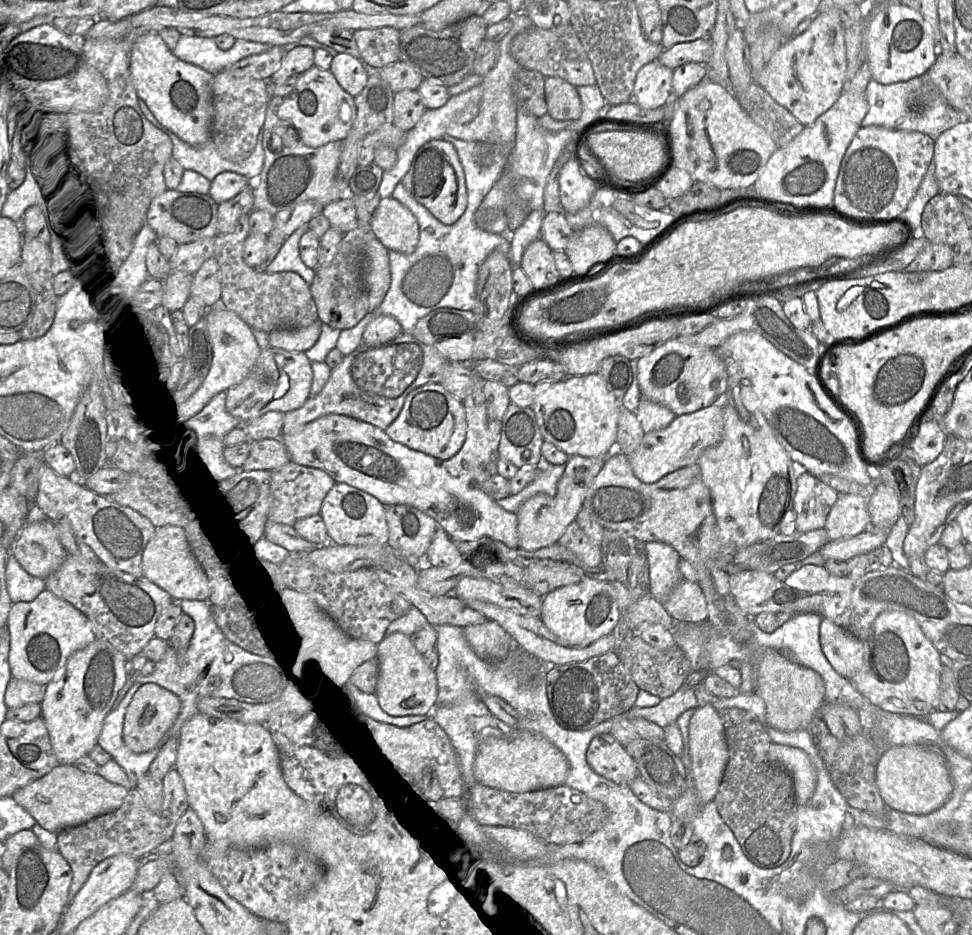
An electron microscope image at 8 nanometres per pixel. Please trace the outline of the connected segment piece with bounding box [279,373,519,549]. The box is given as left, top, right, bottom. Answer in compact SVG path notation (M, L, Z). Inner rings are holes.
M474 373L474 384L462 401L466 413L467 432L463 446L448 460L440 460L390 439L386 433L371 424L343 415L329 414L320 417L292 435L279 437L287 449L291 462L327 473L335 483L344 483L366 492L384 506L409 505L433 518L452 540L476 541L491 538L509 548L519 547L518 519L515 513L500 507L483 490L482 485L492 475L490 463L495 459L490 446L484 385L486 380Z

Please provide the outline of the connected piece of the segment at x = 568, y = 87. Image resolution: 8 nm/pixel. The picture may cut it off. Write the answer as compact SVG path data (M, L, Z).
M556 76L545 78L547 113L555 120L577 121L582 105L577 87Z

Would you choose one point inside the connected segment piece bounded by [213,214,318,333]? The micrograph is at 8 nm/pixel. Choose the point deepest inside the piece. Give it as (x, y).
(266, 302)

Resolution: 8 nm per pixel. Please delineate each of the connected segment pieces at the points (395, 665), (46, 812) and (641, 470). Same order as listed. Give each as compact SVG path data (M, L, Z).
M394 633L377 646L378 683L376 700L381 709L392 717L430 715L437 707L438 684L436 673L425 663L410 637Z
M59 764L43 777L18 789L11 797L29 812L36 822L51 833L84 824L117 810L129 790L111 783L97 773L85 773L74 765Z
M722 401L693 413L676 416L665 428L644 434L637 450L627 456L634 475L644 483L654 483L679 468L698 461L702 452L723 436Z

